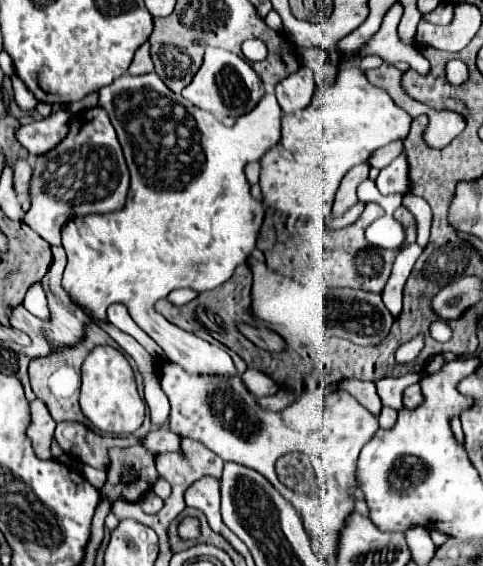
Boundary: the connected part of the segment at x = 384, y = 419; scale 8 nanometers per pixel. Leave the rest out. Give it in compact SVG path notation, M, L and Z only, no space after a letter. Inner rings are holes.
M384 408L384 410L380 412L380 416L378 416L378 420L380 420L380 428L388 430L390 426L394 426L396 416L398 416L398 412L396 412L394 408Z

